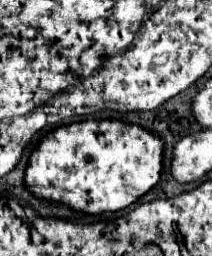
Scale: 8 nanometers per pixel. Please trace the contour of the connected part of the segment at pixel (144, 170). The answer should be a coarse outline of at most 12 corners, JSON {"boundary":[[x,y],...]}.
{"boundary":[[120,119],[54,129],[24,181],[96,215],[160,181],[164,139]]}

